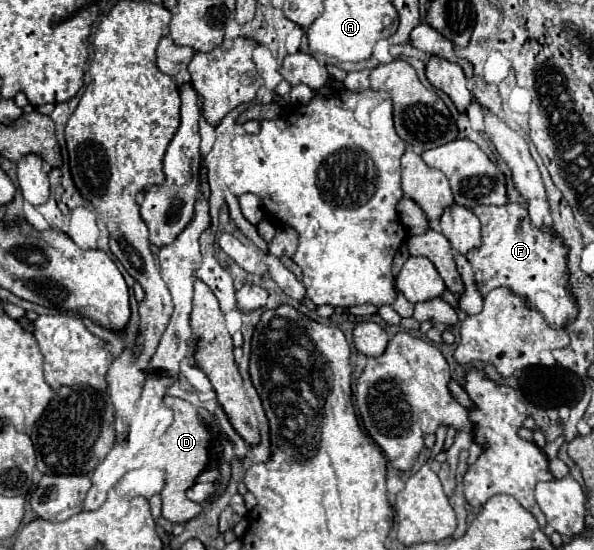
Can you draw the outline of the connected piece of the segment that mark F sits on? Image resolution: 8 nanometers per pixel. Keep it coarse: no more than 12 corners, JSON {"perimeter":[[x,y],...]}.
{"perimeter":[[522,203],[472,209],[480,293],[510,287],[550,327],[576,319],[566,245]]}

